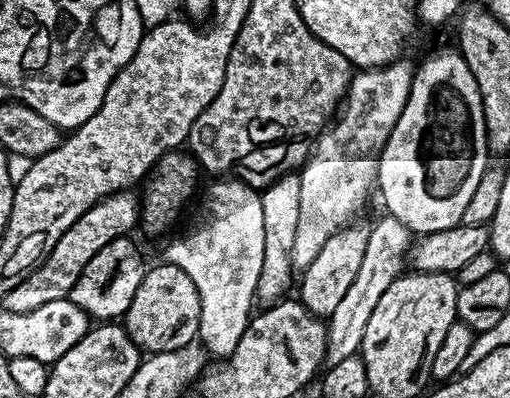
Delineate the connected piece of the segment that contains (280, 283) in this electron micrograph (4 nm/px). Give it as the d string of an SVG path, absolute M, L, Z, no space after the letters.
M289 172L268 187L261 189L261 209L264 210L264 262L260 271L257 299L269 306L285 297L290 279L296 276L292 262L292 242L296 242L296 222L300 222L300 182L298 172Z

